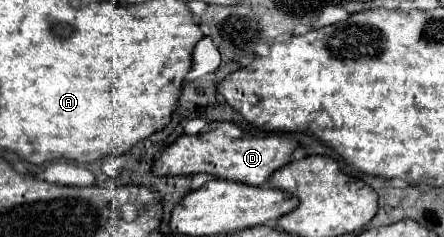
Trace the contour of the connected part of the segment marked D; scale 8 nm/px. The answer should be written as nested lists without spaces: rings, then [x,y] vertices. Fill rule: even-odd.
[[[210,123],[198,135],[182,135],[172,145],[168,145],[164,153],[154,161],[152,173],[156,177],[208,173],[226,181],[230,179],[246,185],[264,185],[276,169],[290,163],[290,155],[296,147],[298,143],[288,137],[250,137],[242,133],[242,129],[234,123]]]

